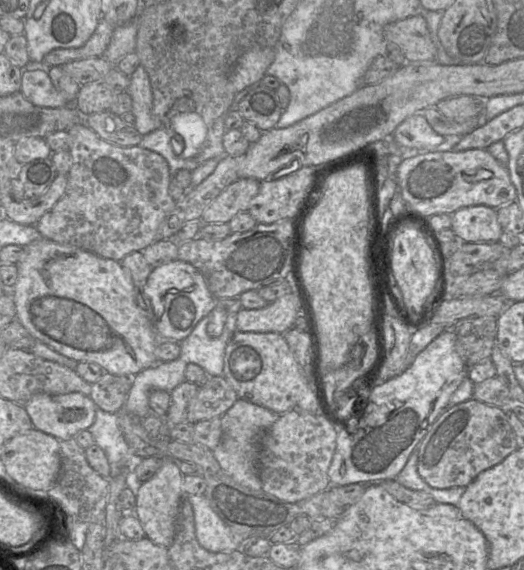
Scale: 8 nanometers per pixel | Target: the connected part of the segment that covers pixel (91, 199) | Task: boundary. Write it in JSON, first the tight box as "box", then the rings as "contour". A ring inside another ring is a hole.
{"box":[36,123,176,261],"contour":[[[85,123],[68,130],[72,138],[72,167],[62,198],[36,223],[42,237],[59,244],[75,246],[105,259],[122,261],[135,251],[142,251],[157,240],[157,232],[176,201],[169,194],[172,179],[167,160],[140,146],[121,147],[100,138]]]}

